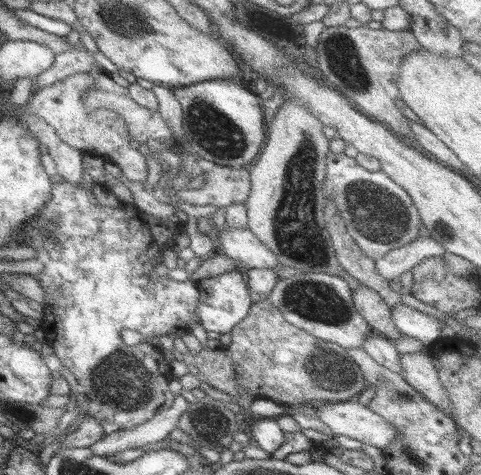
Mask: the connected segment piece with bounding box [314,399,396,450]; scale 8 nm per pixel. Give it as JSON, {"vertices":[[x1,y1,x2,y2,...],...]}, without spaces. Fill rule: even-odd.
{"vertices":[[359,399,314,407,315,418,330,428,331,436,348,436,380,450,388,448,396,436,394,427]]}

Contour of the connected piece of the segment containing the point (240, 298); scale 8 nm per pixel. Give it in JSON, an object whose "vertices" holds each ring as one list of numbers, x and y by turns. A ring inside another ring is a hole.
{"vertices":[[242,270,225,272,214,278,198,280,195,285,200,293,200,304,197,313,201,324,207,332,226,334,238,324,250,310,252,299,249,295,248,285,242,277]]}

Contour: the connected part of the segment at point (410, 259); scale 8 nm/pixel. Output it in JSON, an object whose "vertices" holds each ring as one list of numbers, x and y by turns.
{"vertices":[[419,236,404,246,392,249,375,261,377,273,387,281,400,278,426,258,442,257,447,250,438,242]]}

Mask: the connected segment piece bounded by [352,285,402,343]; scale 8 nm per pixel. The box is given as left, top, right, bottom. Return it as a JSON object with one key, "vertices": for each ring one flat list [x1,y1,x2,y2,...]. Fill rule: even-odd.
{"vertices":[[358,286,352,291,352,300,360,316,371,326,372,333,396,342,401,332,396,330,391,319,391,306,375,291,367,286]]}

